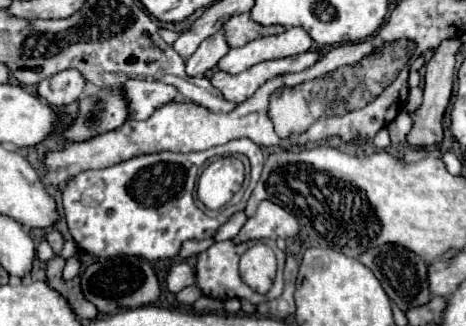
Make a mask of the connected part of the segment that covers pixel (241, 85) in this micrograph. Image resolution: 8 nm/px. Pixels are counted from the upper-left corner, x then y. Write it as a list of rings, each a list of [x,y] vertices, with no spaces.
[[[307,51],[303,55],[295,55],[291,59],[275,59],[275,61],[263,61],[239,75],[229,75],[225,71],[217,71],[211,77],[211,83],[223,93],[223,97],[231,103],[243,103],[249,99],[267,79],[273,79],[277,75],[285,73],[297,73],[307,67],[311,67],[317,59],[321,59],[321,53]]]

